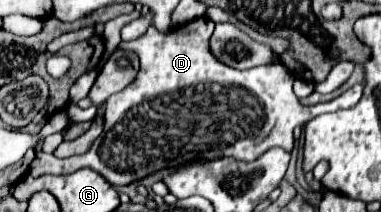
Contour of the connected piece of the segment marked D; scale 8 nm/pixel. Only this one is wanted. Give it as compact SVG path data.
M201 16L201 18L195 18L195 20L191 20L191 22L181 24L181 26L177 26L177 28L171 28L169 32L159 32L155 26L149 26L147 32L145 32L143 36L139 36L139 38L135 38L135 40L131 40L131 42L121 42L121 44L117 46L117 50L131 50L131 52L135 52L135 54L139 56L139 60L141 60L141 70L139 70L135 82L133 82L129 88L125 88L123 92L115 94L113 98L109 98L109 100L105 102L105 126L103 126L103 132L99 134L99 138L93 142L93 146L91 146L85 154L73 156L73 158L67 158L67 160L59 160L59 158L55 158L53 154L37 152L37 156L35 156L33 164L31 164L31 172L29 172L29 174L31 174L31 176L43 176L43 174L71 174L71 172L75 172L75 170L87 166L87 168L99 172L103 178L107 178L109 184L113 184L113 186L123 186L123 184L129 184L129 182L133 182L133 180L145 178L145 176L149 176L149 174L155 172L155 170L175 168L175 166L179 166L179 164L195 162L195 160L203 162L203 160L213 160L213 158L221 158L221 156L235 156L235 158L241 158L241 160L251 162L253 158L259 158L263 152L267 152L269 148L275 148L275 146L279 146L279 148L291 152L291 150L293 150L293 130L295 130L297 126L303 126L303 124L309 122L311 118L319 116L319 114L323 112L323 110L321 110L323 106L329 106L329 112L335 112L335 110L341 110L341 108L353 108L353 106L359 102L361 92L363 92L363 86L361 86L361 84L355 84L353 88L349 88L347 92L343 92L343 94L341 94L339 98L335 98L335 100L329 100L329 102L323 102L323 104L315 104L315 106L303 106L303 104L299 102L299 98L293 94L293 88L291 88L291 72L289 72L283 64L257 66L257 68L253 68L253 70L233 70L233 68L229 68L229 66L217 62L217 58L213 58L213 54L209 54L209 34L213 32L213 26L215 26L215 24L213 24L207 16Z

